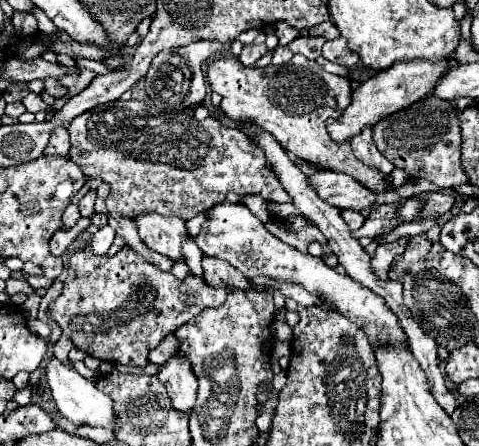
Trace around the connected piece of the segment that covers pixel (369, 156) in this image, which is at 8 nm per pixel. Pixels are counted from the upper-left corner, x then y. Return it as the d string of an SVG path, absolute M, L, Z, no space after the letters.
M363 129L361 135L353 137L353 139L351 139L351 149L353 149L353 153L355 153L365 165L371 165L371 167L379 169L379 171L385 173L385 175L389 175L389 173L395 169L395 165L393 165L389 159L385 159L385 157L381 155L381 151L375 147L375 143L373 143L373 131L371 131L371 129Z

